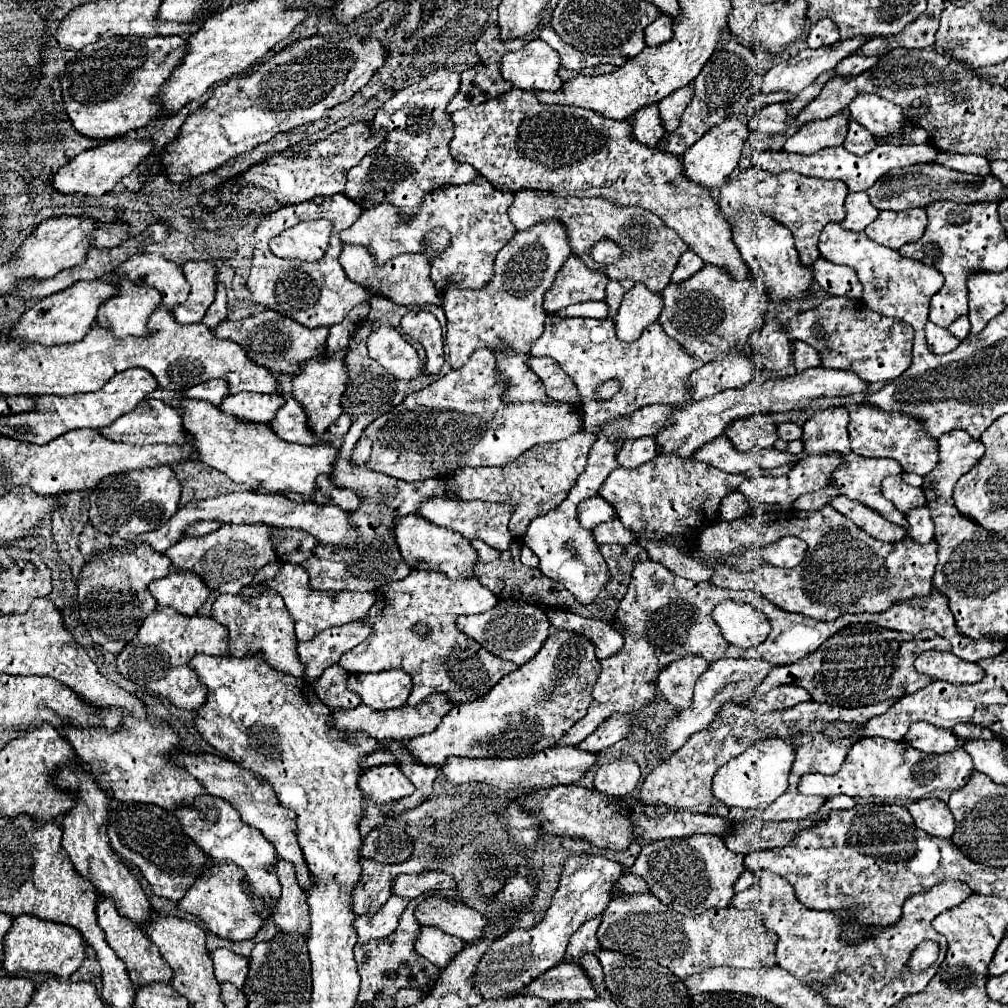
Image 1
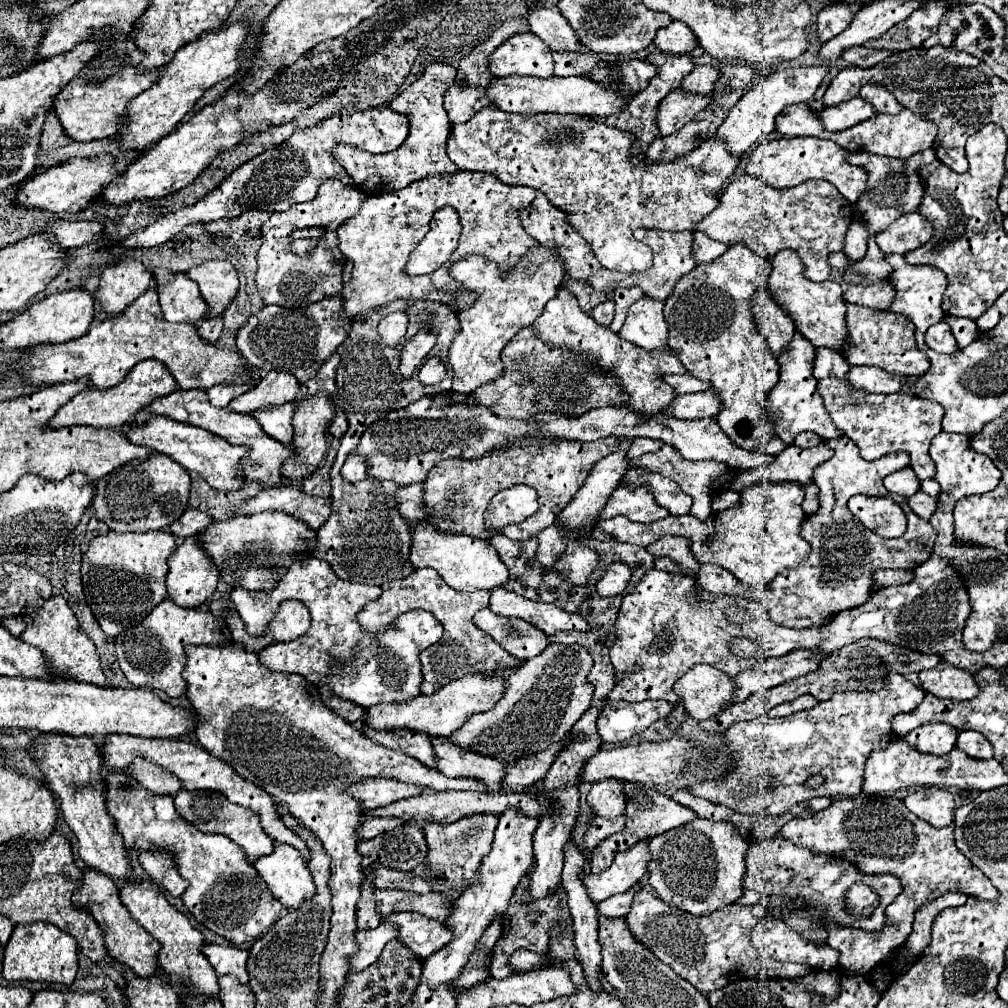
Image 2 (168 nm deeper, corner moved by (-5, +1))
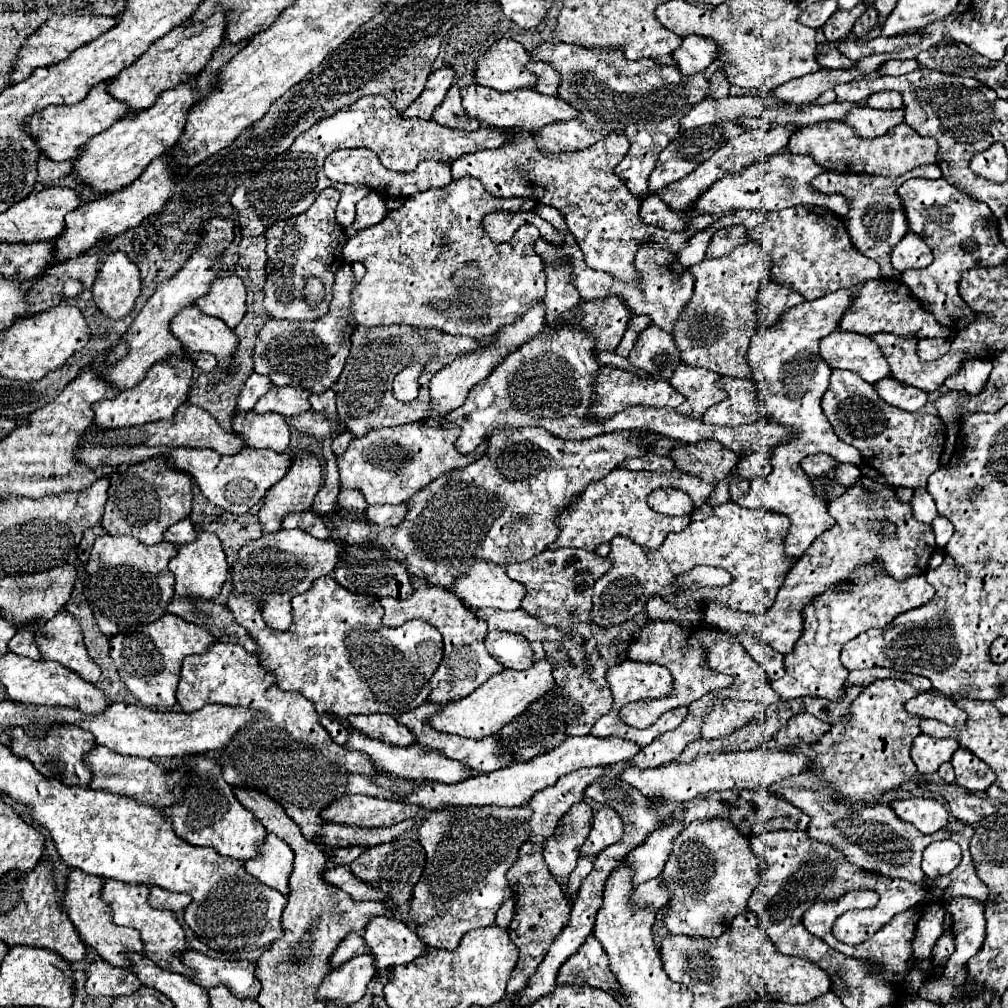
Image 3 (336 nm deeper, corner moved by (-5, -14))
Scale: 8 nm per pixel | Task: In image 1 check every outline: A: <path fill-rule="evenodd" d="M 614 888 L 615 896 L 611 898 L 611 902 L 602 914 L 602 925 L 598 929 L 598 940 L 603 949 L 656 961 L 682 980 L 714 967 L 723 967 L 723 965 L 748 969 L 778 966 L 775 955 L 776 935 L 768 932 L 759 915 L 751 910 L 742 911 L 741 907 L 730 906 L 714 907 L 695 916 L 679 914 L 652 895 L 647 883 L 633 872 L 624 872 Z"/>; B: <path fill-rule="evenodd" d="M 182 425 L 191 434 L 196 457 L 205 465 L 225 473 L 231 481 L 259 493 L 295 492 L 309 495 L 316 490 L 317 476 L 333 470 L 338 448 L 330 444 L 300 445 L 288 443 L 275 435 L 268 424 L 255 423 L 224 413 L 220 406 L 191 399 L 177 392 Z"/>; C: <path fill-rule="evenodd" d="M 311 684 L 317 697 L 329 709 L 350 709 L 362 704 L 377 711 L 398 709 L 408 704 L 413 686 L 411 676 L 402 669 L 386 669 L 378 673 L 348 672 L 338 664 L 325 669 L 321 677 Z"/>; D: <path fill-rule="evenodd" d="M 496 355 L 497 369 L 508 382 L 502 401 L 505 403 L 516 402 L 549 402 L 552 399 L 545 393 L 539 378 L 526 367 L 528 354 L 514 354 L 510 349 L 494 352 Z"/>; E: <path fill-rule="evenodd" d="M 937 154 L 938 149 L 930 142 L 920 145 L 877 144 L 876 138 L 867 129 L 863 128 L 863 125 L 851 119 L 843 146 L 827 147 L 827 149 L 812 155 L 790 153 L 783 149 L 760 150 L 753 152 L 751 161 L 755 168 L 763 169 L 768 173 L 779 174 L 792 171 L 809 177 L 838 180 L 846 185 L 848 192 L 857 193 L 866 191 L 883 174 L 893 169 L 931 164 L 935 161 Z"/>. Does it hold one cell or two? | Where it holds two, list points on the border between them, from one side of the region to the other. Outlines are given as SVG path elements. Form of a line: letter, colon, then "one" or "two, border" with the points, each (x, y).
A: two, border (649, 892), (624, 892), (615, 895)
B: one
C: two, border (348, 672), (346, 686), (359, 698), (361, 703)
D: one
E: two, border (877, 145), (862, 155), (855, 155), (842, 146)

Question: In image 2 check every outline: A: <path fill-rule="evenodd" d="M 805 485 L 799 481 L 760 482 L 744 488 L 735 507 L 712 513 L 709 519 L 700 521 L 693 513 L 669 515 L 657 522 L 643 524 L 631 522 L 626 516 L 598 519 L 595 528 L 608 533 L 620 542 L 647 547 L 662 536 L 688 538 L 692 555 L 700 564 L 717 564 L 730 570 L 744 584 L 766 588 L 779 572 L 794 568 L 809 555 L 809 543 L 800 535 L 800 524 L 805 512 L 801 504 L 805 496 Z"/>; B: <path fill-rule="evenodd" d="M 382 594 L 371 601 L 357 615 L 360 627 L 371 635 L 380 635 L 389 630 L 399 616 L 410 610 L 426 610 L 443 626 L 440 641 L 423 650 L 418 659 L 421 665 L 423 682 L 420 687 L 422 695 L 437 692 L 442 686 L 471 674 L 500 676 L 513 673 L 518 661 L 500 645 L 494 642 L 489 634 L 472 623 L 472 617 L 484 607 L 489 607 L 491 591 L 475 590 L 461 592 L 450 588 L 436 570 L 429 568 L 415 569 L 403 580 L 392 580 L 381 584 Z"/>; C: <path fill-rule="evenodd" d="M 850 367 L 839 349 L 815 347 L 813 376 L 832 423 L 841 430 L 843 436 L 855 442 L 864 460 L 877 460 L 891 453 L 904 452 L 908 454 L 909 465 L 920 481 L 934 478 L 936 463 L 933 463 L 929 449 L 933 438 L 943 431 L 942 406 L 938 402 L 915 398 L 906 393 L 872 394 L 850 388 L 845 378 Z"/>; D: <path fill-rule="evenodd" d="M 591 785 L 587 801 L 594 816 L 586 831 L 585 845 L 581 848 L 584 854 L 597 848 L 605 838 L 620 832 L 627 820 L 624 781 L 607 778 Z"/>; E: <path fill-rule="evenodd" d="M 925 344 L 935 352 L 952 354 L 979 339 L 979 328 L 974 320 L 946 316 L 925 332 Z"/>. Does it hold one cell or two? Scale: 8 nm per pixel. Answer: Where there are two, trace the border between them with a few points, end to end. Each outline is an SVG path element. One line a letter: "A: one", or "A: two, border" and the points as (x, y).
A: one
B: one
C: one
D: two, border (624, 814), (621, 813), (614, 818), (594, 815)
E: two, border (945, 319), (955, 339), (957, 350)

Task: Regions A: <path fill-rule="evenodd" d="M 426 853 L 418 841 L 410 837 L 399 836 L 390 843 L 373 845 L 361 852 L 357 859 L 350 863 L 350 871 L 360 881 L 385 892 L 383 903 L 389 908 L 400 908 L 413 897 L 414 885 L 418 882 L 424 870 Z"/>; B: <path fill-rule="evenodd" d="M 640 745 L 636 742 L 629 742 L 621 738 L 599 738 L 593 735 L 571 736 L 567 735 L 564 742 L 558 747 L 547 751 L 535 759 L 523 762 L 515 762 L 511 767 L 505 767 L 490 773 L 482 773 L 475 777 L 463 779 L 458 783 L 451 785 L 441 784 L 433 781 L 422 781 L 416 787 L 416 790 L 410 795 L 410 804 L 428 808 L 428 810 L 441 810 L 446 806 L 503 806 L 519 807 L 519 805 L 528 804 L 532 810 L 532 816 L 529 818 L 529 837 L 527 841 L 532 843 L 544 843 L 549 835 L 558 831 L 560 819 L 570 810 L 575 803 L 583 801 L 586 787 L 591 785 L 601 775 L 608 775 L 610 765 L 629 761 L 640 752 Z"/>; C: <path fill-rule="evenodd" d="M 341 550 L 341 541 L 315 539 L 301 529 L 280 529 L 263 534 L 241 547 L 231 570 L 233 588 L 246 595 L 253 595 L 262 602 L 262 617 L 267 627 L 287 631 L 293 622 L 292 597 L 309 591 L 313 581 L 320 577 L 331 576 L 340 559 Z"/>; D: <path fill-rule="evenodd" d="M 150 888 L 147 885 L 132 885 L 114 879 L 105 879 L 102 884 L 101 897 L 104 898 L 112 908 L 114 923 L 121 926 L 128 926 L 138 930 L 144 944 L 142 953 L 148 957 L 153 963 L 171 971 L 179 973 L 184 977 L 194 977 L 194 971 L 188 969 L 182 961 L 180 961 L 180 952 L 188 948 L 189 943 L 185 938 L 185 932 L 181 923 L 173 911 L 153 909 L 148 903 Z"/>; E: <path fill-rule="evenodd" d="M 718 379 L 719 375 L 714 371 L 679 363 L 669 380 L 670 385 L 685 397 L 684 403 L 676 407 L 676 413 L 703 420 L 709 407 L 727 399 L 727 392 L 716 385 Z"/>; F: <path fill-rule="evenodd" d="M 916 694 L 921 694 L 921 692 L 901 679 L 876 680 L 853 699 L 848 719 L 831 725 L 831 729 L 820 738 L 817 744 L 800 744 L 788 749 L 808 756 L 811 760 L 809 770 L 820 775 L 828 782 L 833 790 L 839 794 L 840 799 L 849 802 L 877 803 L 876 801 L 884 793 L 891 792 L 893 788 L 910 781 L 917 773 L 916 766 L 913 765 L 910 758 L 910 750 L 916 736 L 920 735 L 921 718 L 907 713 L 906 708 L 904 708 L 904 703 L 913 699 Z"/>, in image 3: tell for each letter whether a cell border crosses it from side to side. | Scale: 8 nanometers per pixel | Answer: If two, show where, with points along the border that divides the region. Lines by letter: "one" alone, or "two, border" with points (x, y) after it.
A: one
B: two, border (609, 766), (597, 765), (571, 770), (561, 776), (551, 786), (539, 790), (528, 803)
C: one
D: one
E: one
F: one

